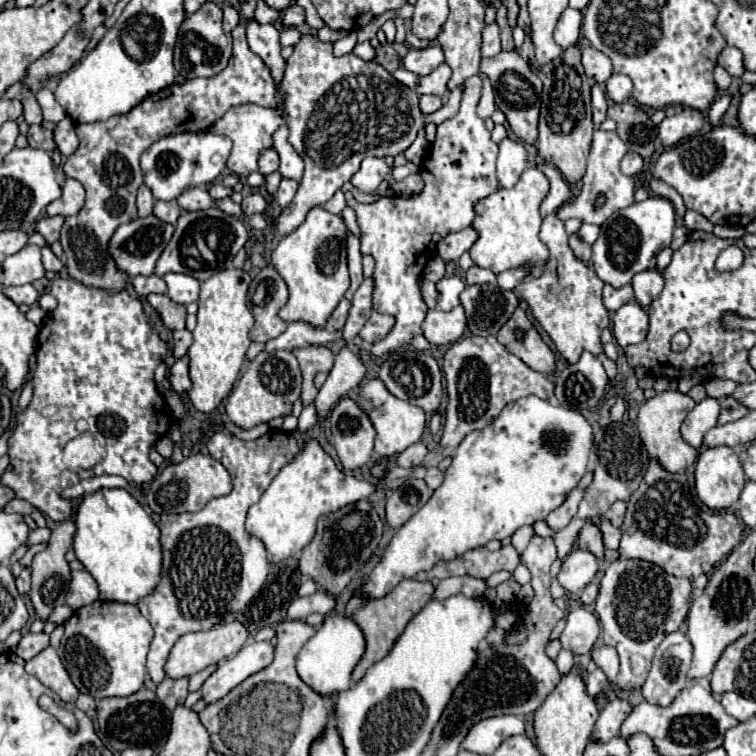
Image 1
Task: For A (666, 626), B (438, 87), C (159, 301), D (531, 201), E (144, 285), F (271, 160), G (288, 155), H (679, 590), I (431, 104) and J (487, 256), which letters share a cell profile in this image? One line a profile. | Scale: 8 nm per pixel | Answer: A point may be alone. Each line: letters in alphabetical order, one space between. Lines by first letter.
A H
B
C
D J
E
F
G
I

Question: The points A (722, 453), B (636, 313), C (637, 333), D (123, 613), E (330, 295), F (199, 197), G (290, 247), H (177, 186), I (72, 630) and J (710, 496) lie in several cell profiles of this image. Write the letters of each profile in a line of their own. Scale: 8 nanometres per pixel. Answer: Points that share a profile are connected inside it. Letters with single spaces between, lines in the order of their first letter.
A J
B C
D I
E G
F
H

